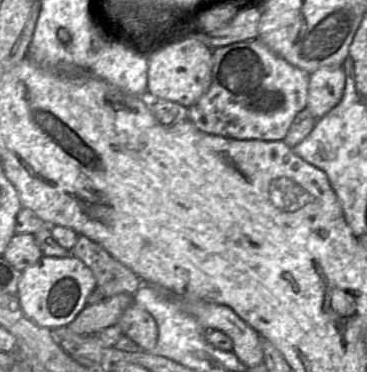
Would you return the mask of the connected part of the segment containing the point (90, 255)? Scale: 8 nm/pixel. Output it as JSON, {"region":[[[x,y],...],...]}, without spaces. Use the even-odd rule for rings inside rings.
{"region":[[[84,235],[78,236],[70,254],[80,259],[93,272],[96,288],[102,291],[105,298],[120,293],[133,296],[143,285],[142,280],[134,272]]]}

